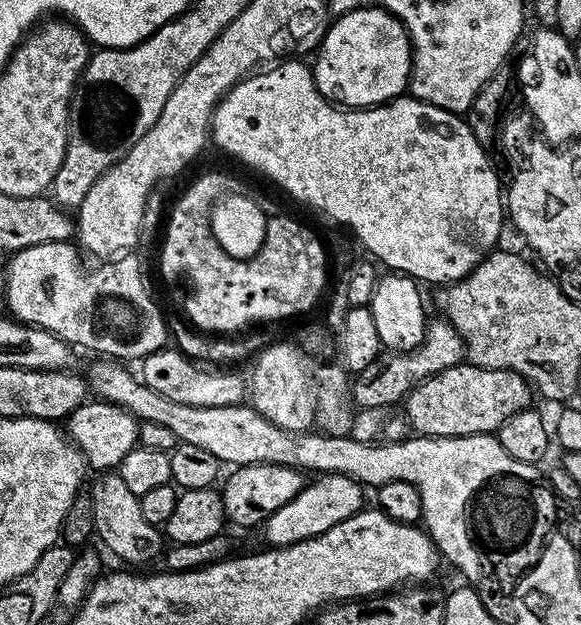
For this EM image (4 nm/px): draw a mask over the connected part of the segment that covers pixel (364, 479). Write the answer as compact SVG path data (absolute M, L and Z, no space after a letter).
M109 358L98 359L98 364L94 366L93 373L88 373L87 384L91 389L92 395L99 400L106 400L108 404L118 404L128 410L132 416L136 416L138 421L141 422L159 422L162 426L167 426L173 434L175 434L177 440L182 444L190 444L191 446L199 446L202 450L207 450L211 454L215 454L215 458L220 460L222 465L225 466L240 466L242 464L282 464L288 468L295 468L298 470L304 470L306 473L313 472L312 474L332 474L335 476L350 476L351 479L356 480L359 484L371 488L378 488L386 485L391 481L403 481L410 482L419 490L420 502L421 502L421 522L424 526L429 537L431 537L434 545L437 546L438 553L455 568L459 570L460 577L464 580L469 576L477 576L476 568L477 564L473 564L473 546L469 544L469 536L465 536L465 520L461 520L461 508L465 508L465 500L468 499L469 492L473 486L473 480L481 480L481 476L485 476L485 468L521 468L517 459L511 458L507 450L504 450L502 443L497 440L496 435L492 433L485 433L483 435L465 435L465 436L409 436L400 442L380 442L380 443L362 443L355 441L350 435L348 436L330 436L320 430L310 430L308 432L288 432L283 430L279 426L275 426L275 422L271 422L267 418L263 418L263 414L259 414L251 406L246 406L244 403L232 404L231 406L187 406L183 402L171 402L171 398L163 398L163 394L155 394L155 390L151 390L151 386L147 386L144 380L133 376L128 372L126 365L121 362L114 362Z

